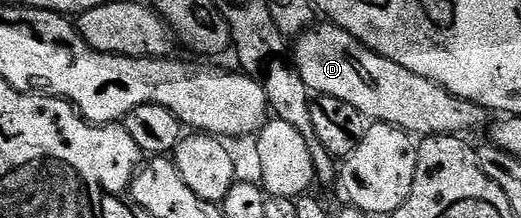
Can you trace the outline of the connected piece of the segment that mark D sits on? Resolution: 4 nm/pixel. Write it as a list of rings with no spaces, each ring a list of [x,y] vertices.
[[[328,21],[322,23],[322,27],[314,25],[296,36],[291,47],[291,62],[314,96],[339,97],[339,101],[359,109],[366,120],[390,123],[414,137],[461,135],[476,127],[490,126],[491,112],[487,108],[463,101],[427,81],[427,77],[419,77],[419,73],[411,73],[411,69],[376,55],[342,27]]]

